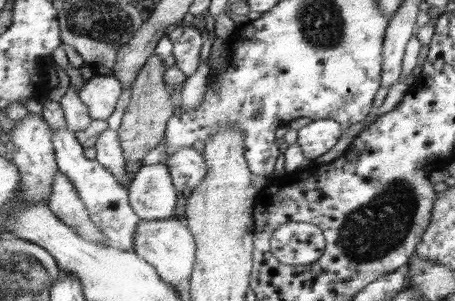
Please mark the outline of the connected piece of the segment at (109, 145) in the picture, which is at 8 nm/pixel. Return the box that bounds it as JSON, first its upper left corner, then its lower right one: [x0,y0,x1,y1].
[94,128,134,188]

